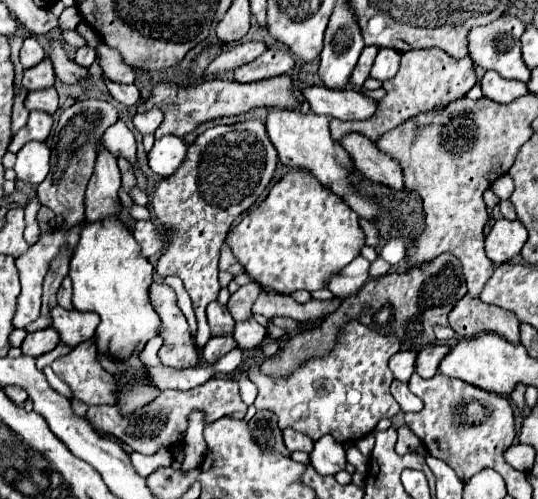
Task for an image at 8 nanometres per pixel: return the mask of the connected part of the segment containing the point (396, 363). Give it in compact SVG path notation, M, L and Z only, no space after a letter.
M400 351L390 359L390 369L398 381L408 381L416 369L416 353L414 351Z

